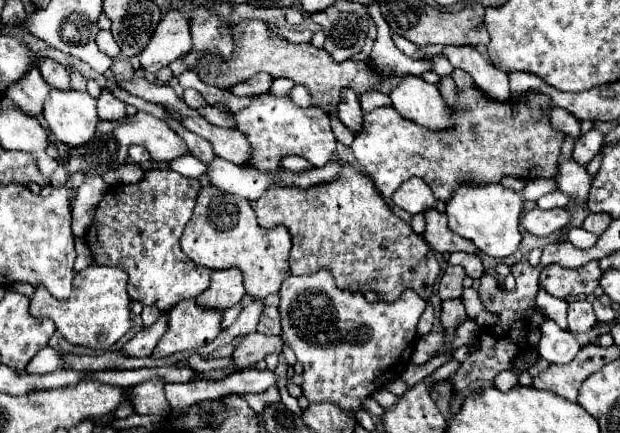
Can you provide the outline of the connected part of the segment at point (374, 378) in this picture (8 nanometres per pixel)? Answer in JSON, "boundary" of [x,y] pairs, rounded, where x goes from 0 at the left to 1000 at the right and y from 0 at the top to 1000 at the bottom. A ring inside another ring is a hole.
{"boundary":[[[515,621],[489,640],[466,635],[453,658],[450,686],[456,792],[473,806],[479,834],[495,861],[489,866],[489,912],[498,931],[547,931],[547,945],[560,954],[582,945],[582,926],[608,903],[621,880],[647,871],[666,811],[676,732],[689,704],[689,695],[669,681],[669,672],[650,672],[650,681],[632,700],[595,700],[589,695],[585,677],[547,667],[540,658],[540,640],[527,621]]]}

